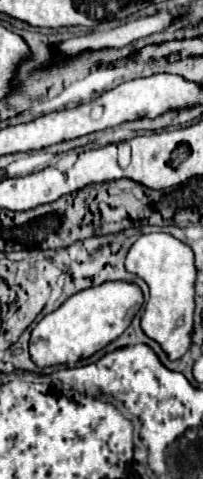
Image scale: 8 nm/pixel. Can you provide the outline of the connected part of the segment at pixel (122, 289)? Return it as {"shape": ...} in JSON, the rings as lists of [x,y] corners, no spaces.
{"shape":[[[114,280],[80,290],[36,324],[30,336],[30,356],[40,368],[52,364],[72,364],[88,358],[116,340],[130,326],[142,304],[142,290],[134,282]]]}

